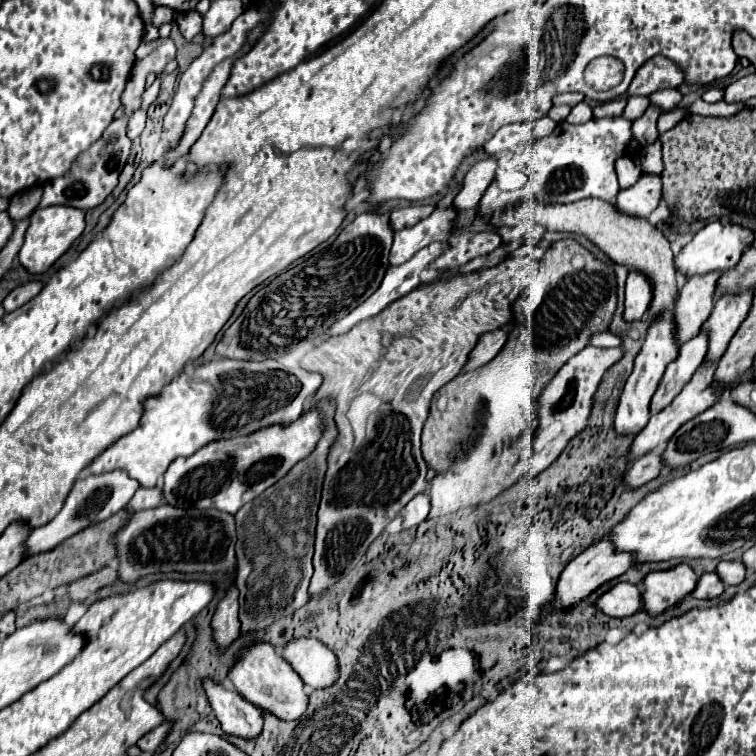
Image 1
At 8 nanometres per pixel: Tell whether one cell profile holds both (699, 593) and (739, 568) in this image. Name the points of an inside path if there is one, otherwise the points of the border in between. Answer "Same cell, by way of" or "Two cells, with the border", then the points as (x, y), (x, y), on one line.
Two cells, with the border (715, 572), (720, 576), (720, 579), (722, 579), (722, 581), (725, 583), (725, 586), (727, 586)

